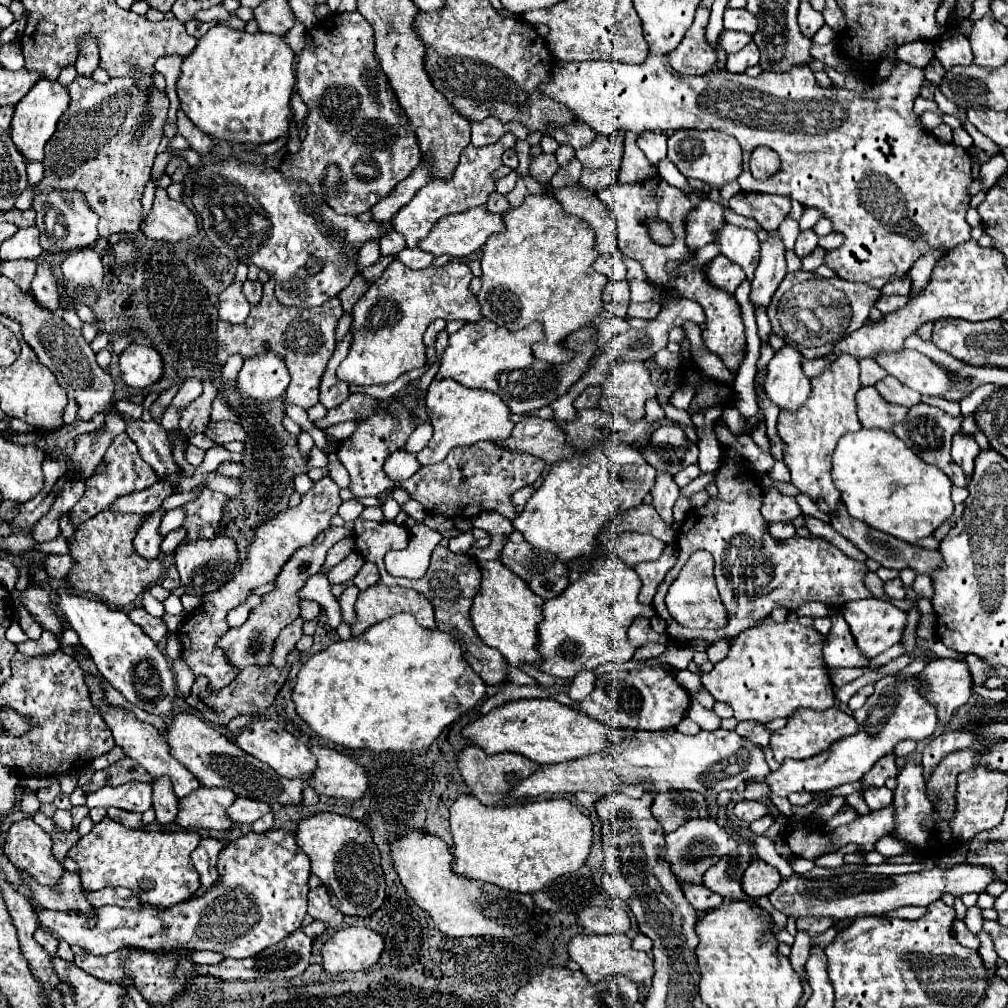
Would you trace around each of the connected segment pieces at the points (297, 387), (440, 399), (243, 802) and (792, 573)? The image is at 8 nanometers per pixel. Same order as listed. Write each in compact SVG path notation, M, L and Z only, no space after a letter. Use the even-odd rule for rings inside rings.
M268 280L264 284L264 296L260 304L252 306L252 312L244 324L230 324L218 320L218 346L216 346L218 362L224 364L226 358L232 354L242 354L244 358L266 352L282 354L292 376L284 400L298 404L302 408L312 408L314 404L320 402L318 400L320 378L336 346L336 326L340 316L342 316L342 306L340 300L336 298L328 300L324 306L318 308L308 308L308 310L286 308L278 304L278 300L274 298L274 280Z
M450 378L432 380L426 396L426 410L434 426L434 436L428 446L416 456L420 466L442 462L456 446L472 446L480 440L506 440L510 438L514 428L508 406L494 392L470 390Z
M236 798L234 804L228 808L228 814L234 824L254 824L258 818L262 818L270 810L272 808L264 802L256 802L250 798Z
M724 450L722 466L716 472L718 496L710 498L702 508L690 510L686 522L678 530L678 548L680 556L676 566L666 574L664 582L658 586L652 606L656 614L666 620L668 636L678 642L704 640L714 644L716 640L732 642L740 632L756 626L772 614L776 606L782 606L790 612L798 610L804 602L822 602L834 610L840 610L852 600L870 598L864 584L868 568L864 562L852 560L842 554L836 546L820 538L800 538L792 536L790 540L774 540L770 536L768 524L762 520L762 488L758 486L754 474L742 464L742 456L734 450ZM697 550L708 550L716 562L716 584L722 596L722 602L728 610L728 626L720 630L690 630L680 626L670 618L664 596L670 588L672 572L680 572L690 556Z

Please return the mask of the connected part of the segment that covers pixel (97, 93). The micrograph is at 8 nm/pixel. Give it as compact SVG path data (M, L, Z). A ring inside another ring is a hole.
M76 76L68 86L68 94L70 106L58 120L58 128L46 144L46 158L42 162L44 178L36 188L26 188L20 194L16 208L30 208L36 190L80 190L86 194L90 208L100 216L100 236L138 232L142 222L140 200L162 142L162 126L168 112L166 94L154 86L150 88L150 96L142 98L142 92L134 88L132 78L112 78L108 84L98 84L88 76ZM146 104L150 104L150 128L140 132L140 138L134 140L134 124L138 124L138 116L142 116Z

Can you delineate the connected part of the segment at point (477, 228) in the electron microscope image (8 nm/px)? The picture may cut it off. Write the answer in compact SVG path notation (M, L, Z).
M472 208L466 210L462 214L450 214L438 220L438 224L434 224L434 228L430 230L430 236L426 236L426 240L418 242L418 248L424 252L430 252L434 256L442 256L448 254L450 258L464 258L470 256L472 252L476 252L490 234L502 232L504 230L504 222L502 222L502 214L490 214L486 212L486 208Z

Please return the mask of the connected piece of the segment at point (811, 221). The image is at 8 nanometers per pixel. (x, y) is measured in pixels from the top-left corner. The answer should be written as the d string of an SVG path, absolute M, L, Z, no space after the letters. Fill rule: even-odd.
M806 208L804 214L802 214L802 218L800 218L800 230L804 232L806 228L812 228L820 220L820 216L822 214L816 208Z

